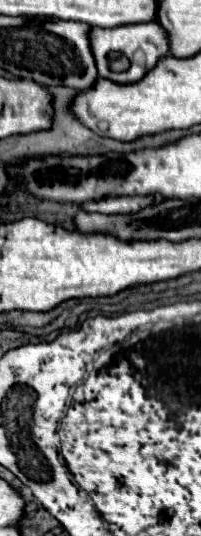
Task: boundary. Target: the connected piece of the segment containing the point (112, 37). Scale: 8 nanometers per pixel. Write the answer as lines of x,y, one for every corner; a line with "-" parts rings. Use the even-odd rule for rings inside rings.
147,22
147,24
125,24
125,26
117,26
117,28
91,28
89,30
89,42
91,42
91,52
95,56
95,64
97,64
99,76
115,80
119,84
131,84
131,82
141,80
145,76
145,72
151,70
155,66
155,62
163,54
169,54
167,34
155,22
-
111,52
121,52
121,54
125,54
129,58
131,66
129,66
127,72
113,72
109,68
107,56

